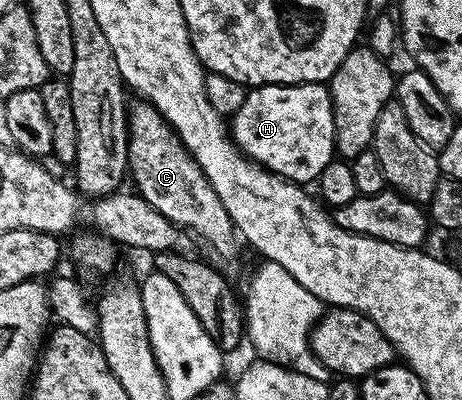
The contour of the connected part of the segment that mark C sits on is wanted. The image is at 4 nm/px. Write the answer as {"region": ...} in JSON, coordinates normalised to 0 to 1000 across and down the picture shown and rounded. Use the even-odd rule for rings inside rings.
{"region":[[[297,248],[275,273],[279,295],[279,433],[303,483],[344,538],[361,538],[370,558],[390,563],[420,595],[437,593],[483,650],[496,653],[513,633],[517,585],[491,518],[465,488],[465,468],[439,438],[431,408],[396,368],[387,338],[344,288],[333,263]]]}

